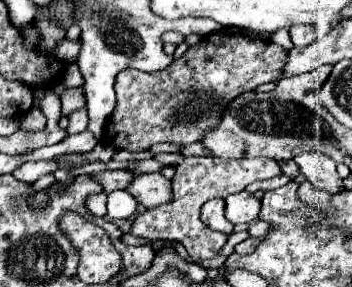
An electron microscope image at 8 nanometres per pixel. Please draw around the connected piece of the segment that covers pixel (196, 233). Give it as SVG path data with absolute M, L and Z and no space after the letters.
M187 157L177 165L177 175L173 179L173 201L151 211L143 211L135 217L131 233L137 237L145 237L149 241L157 239L173 239L183 243L193 261L205 261L219 253L225 245L227 235L221 231L213 231L201 223L199 213L205 201L213 197L227 197L231 193L243 191L253 181L263 181L279 175L279 163L269 157L253 157L253 159L221 159L221 157Z

